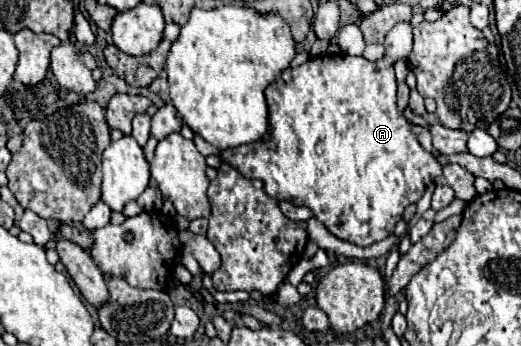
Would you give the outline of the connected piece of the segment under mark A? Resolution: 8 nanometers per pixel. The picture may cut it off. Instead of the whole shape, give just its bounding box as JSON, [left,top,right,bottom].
[220,23,442,247]

